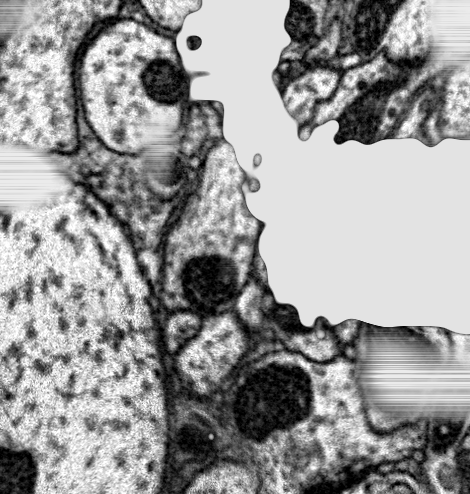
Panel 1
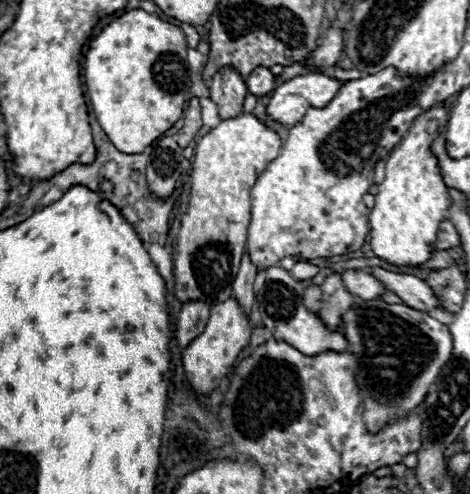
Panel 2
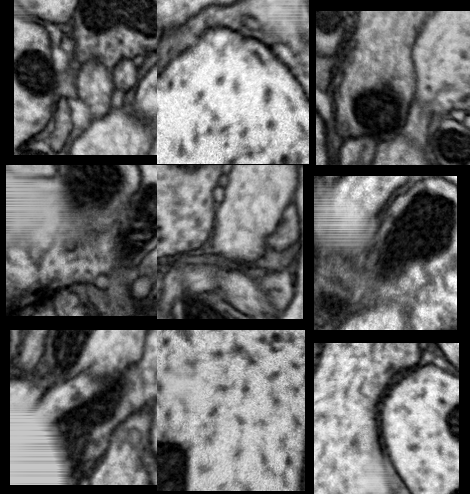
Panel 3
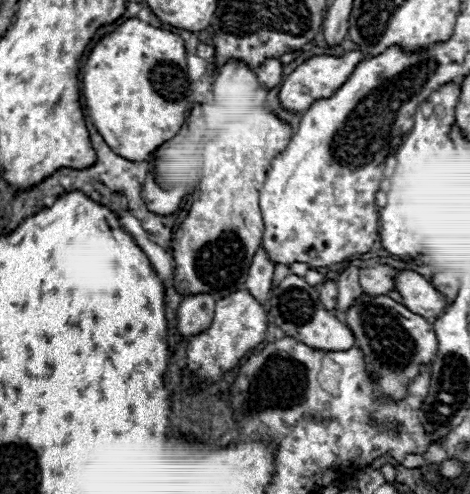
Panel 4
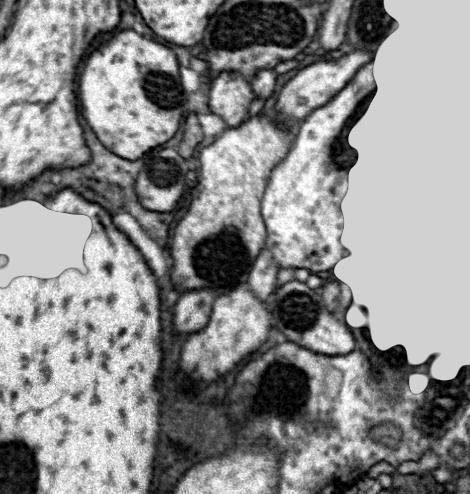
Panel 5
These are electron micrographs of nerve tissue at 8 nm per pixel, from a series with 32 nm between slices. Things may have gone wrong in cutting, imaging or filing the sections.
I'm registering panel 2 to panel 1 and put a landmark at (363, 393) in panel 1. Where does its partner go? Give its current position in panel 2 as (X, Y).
(356, 392)

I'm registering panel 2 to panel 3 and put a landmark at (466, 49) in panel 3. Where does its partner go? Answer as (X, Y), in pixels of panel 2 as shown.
(306, 191)

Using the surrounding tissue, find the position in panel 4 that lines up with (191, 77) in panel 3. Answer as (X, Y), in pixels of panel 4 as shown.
(43, 234)

